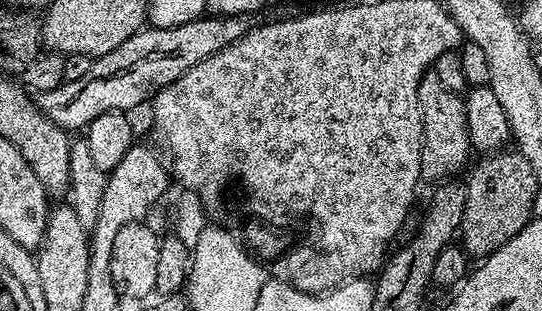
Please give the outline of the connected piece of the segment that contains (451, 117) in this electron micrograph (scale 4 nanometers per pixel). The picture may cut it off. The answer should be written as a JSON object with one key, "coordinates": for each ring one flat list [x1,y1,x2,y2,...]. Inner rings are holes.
{"coordinates":[[426,74,419,82,419,102,421,103,421,117,423,118,423,142,421,143,422,181,441,182,446,178,456,177,453,176,456,172,463,171,462,173,464,173,466,171,465,163,469,160,469,152,471,153,464,99,458,93,447,90,447,86,443,86,443,82,439,82,439,78,435,78,432,74]]}

